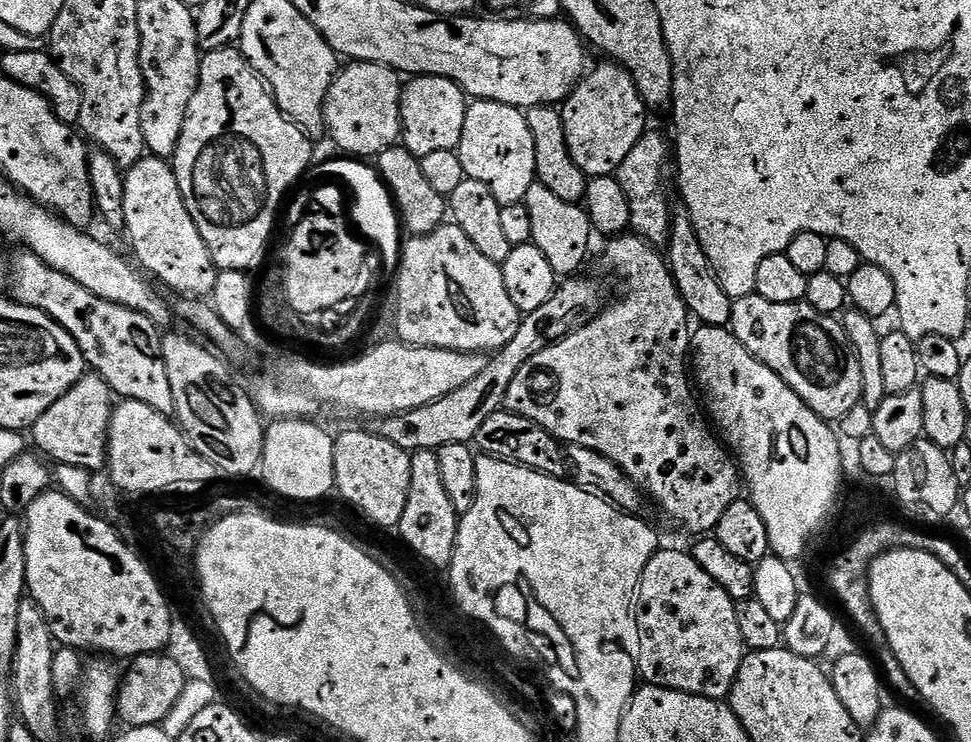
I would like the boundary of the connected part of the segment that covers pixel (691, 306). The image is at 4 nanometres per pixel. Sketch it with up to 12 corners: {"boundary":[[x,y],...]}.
{"boundary":[[687,215],[671,217],[666,259],[689,313],[728,328],[733,300]]}

